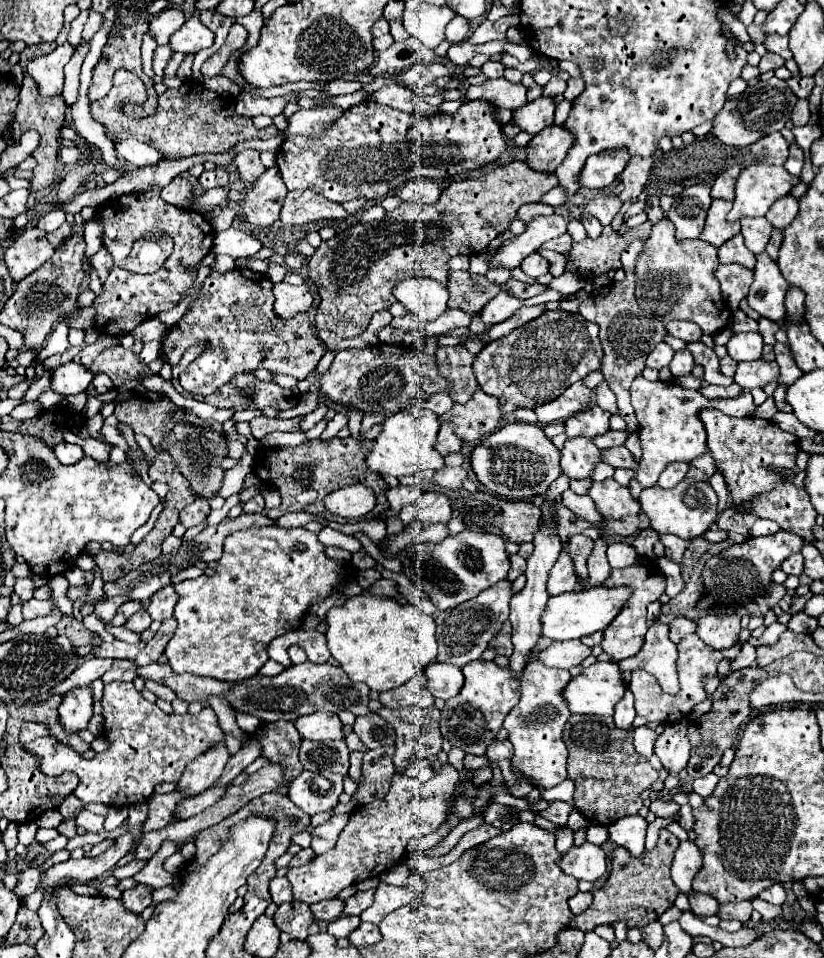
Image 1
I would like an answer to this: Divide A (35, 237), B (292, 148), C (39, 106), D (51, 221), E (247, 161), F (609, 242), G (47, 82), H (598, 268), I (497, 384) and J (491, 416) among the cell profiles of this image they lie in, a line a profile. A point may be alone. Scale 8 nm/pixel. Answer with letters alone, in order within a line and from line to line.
A
B
C
D
E
F H
G
I
J

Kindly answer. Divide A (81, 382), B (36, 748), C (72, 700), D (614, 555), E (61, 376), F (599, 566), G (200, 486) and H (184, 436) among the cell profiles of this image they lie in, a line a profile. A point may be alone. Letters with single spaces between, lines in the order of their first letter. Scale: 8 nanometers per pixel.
A E
B
C
D
F
G H

